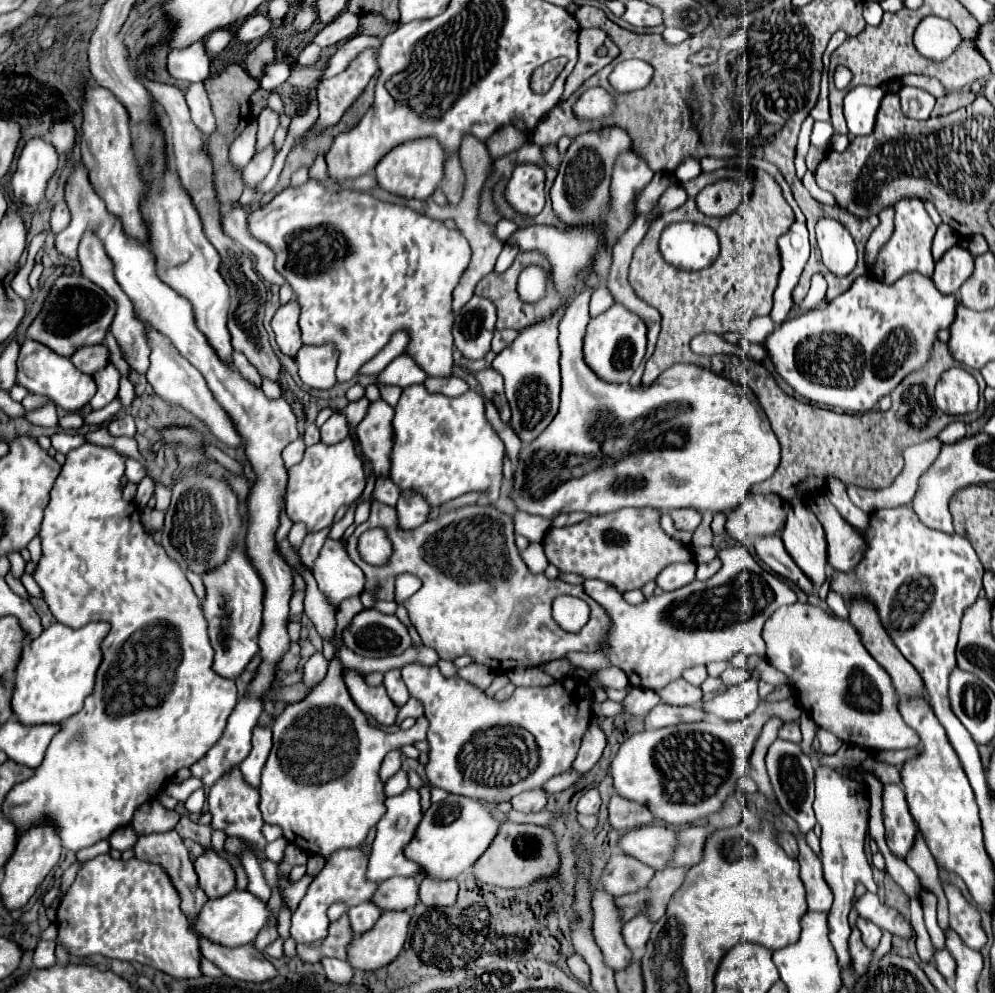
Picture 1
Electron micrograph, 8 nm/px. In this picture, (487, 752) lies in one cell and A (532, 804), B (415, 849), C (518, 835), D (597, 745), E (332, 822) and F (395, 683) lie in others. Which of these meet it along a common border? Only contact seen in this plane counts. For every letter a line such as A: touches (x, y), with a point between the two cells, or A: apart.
A: touches (523, 791)
B: touches (471, 798)
C: apart
D: touches (580, 744)
E: touches (427, 727)
F: touches (404, 683)

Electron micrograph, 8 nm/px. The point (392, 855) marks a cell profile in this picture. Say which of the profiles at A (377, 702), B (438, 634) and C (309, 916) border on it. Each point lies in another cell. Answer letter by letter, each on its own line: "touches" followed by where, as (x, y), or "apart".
A: apart
B: apart
C: touches (366, 872)

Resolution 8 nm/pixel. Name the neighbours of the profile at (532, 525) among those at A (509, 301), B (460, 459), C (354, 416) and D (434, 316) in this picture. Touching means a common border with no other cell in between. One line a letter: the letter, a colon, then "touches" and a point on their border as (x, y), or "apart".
A: apart
B: apart
C: apart
D: apart

